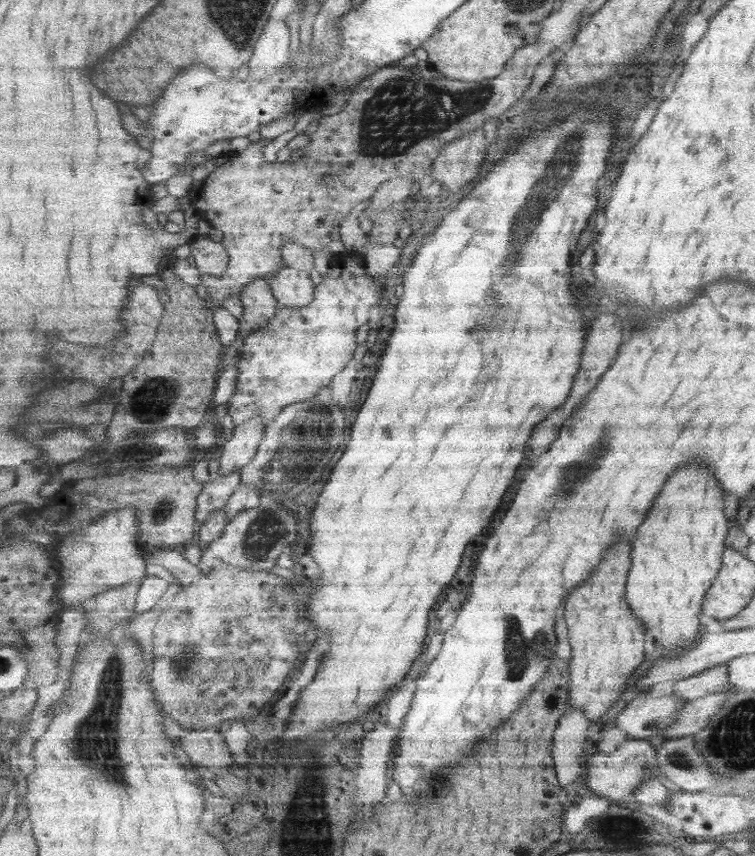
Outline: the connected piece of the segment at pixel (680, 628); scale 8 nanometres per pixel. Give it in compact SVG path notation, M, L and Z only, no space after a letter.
M698 464L682 466L680 472L668 482L662 496L658 498L658 504L650 512L646 524L640 528L640 534L634 544L634 568L630 572L628 586L628 599L633 611L646 622L647 628L656 638L656 643L666 648L665 652L679 653L696 645L698 640L698 614L703 612L702 602L708 594L713 580L717 578L724 561L725 540L729 527L733 520L726 519L724 515L724 494L718 486L718 482L706 474L704 466L698 468Z

